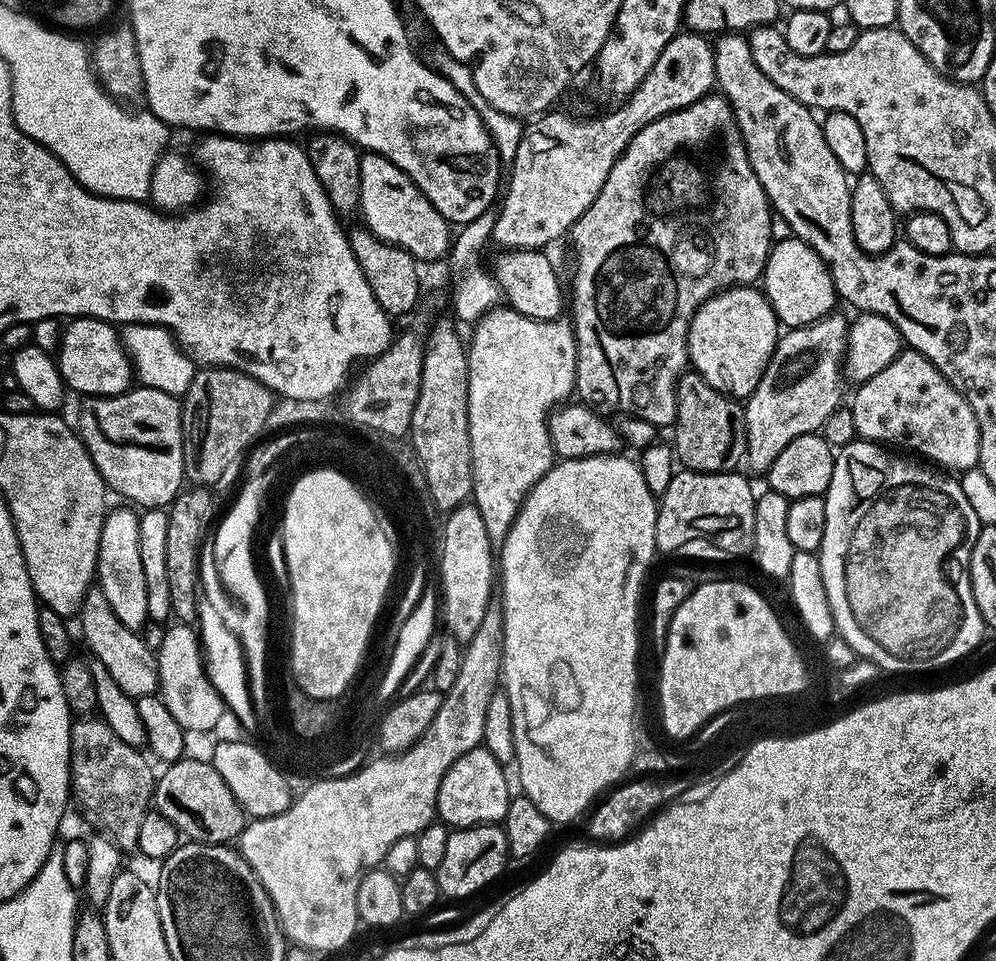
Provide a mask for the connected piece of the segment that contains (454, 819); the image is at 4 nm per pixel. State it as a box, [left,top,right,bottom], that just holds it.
[435,746,510,830]

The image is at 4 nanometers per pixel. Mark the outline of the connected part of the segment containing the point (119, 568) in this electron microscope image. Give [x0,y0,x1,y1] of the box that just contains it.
[96,507,149,630]

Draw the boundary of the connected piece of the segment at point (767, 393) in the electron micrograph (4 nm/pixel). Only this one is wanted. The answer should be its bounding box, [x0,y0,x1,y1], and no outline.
[742,360,842,474]

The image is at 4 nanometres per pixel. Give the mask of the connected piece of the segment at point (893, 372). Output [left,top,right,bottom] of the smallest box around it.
[850,351,980,474]

